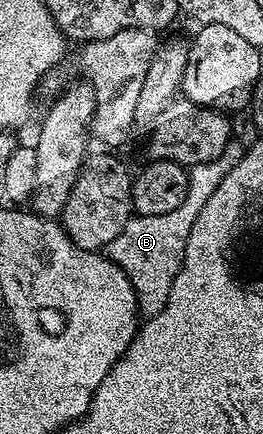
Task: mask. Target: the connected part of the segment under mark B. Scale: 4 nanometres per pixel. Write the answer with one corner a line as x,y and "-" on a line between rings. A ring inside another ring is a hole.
232,140
225,152
221,152
221,156
205,164
190,167
189,192
181,203
181,208
175,209
174,212
165,212
165,216
130,217
120,235
105,247
106,257
117,263
125,276
129,276
139,301
139,313
144,319
157,316
163,311
165,304
169,304
169,288
173,288
173,280
177,280
193,220
201,216
201,208
205,208
209,196
217,192
217,184
221,184
221,180
229,176
231,169
243,159
244,153
244,143

